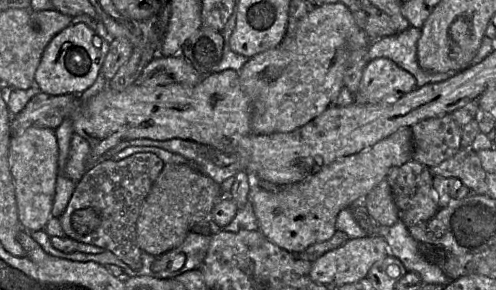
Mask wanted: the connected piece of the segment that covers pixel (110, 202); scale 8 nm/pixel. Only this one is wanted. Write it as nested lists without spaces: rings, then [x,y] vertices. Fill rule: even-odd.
[[[136,153],[119,161],[106,159],[96,163],[76,183],[66,209],[59,216],[66,237],[108,250],[134,270],[141,268],[143,251],[137,244],[136,223],[141,206],[164,165],[165,163],[153,153]]]

